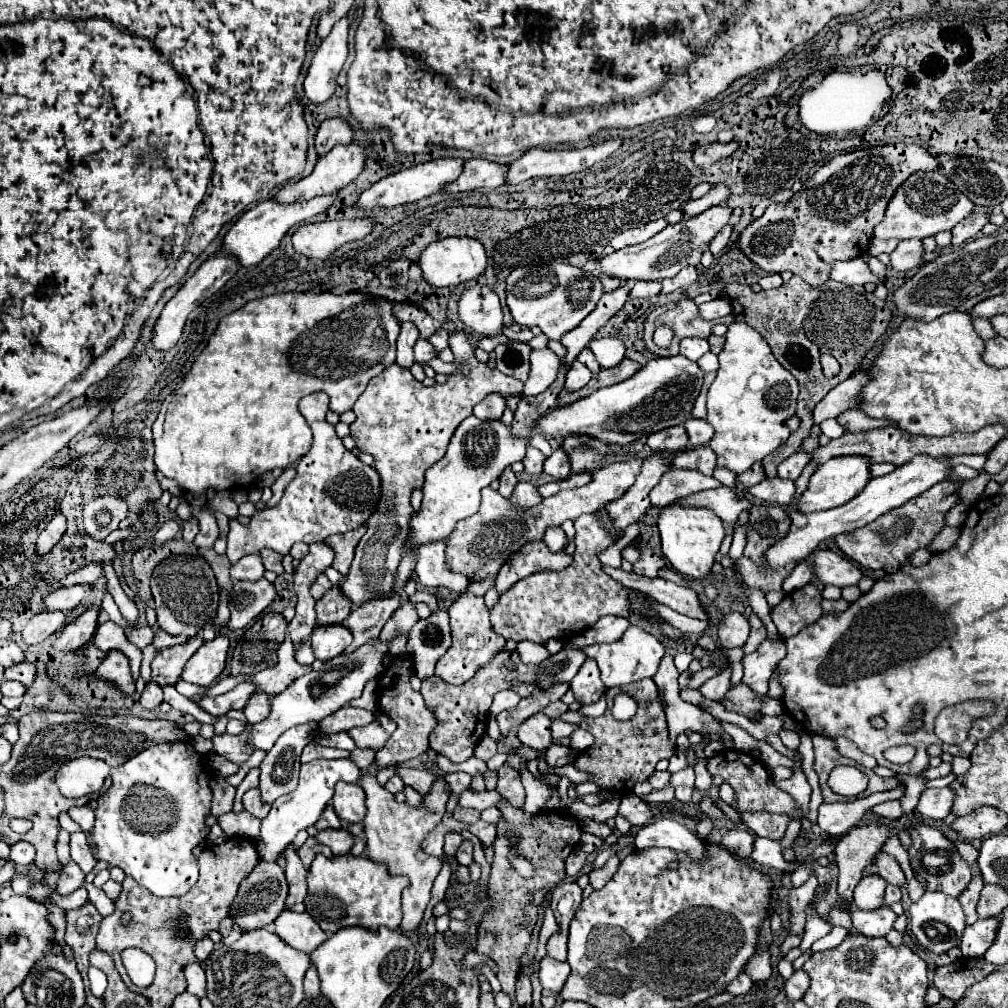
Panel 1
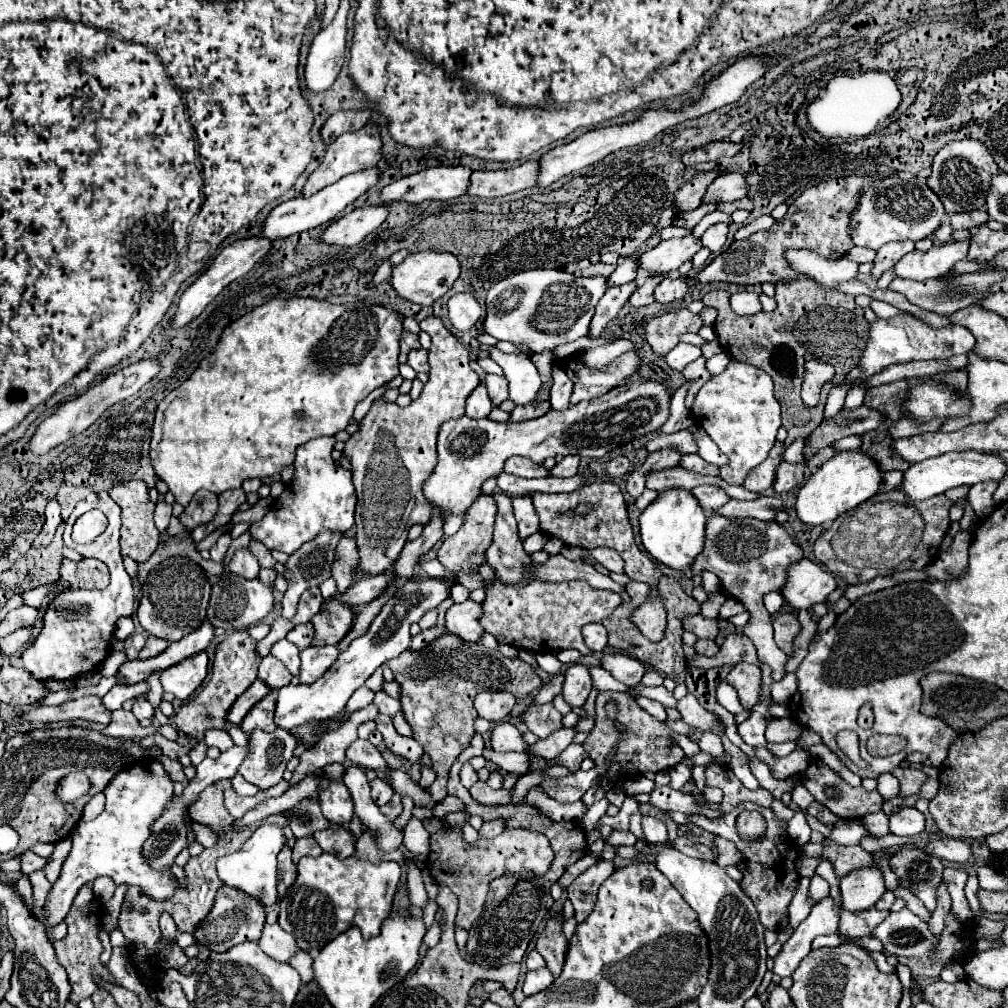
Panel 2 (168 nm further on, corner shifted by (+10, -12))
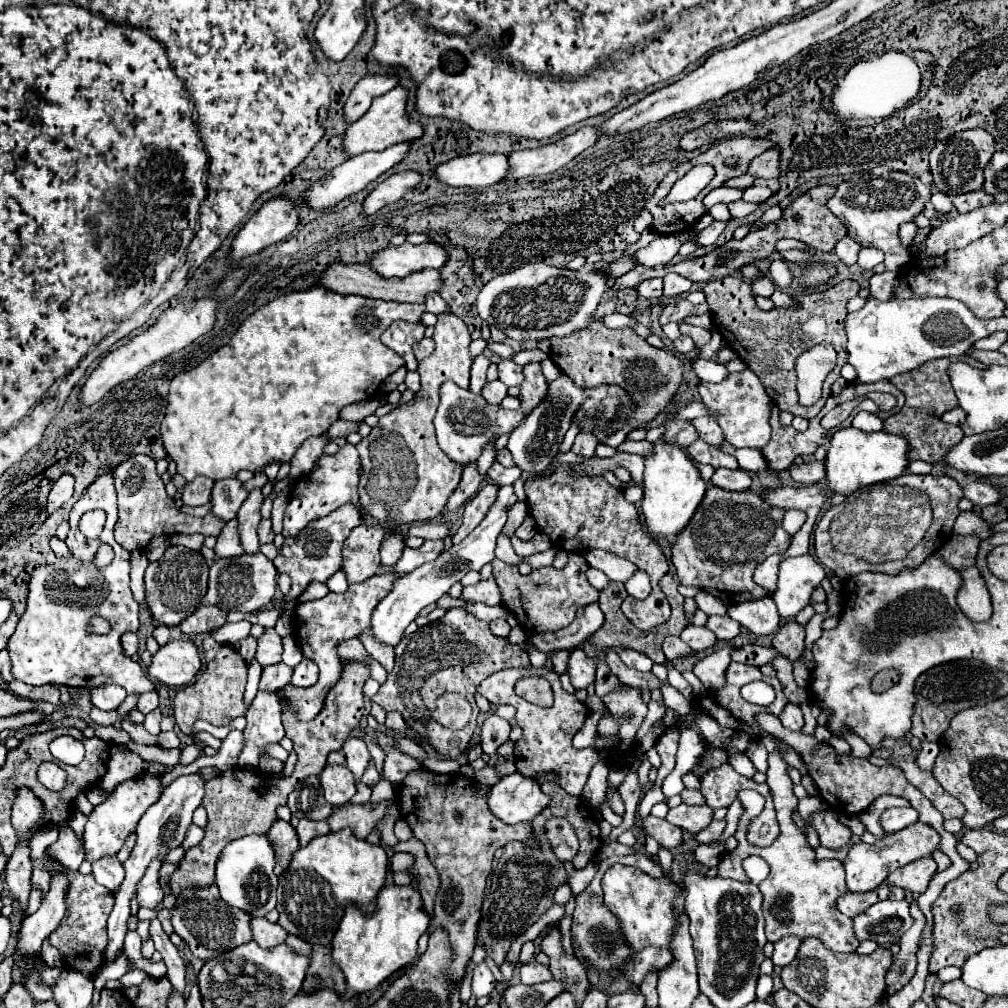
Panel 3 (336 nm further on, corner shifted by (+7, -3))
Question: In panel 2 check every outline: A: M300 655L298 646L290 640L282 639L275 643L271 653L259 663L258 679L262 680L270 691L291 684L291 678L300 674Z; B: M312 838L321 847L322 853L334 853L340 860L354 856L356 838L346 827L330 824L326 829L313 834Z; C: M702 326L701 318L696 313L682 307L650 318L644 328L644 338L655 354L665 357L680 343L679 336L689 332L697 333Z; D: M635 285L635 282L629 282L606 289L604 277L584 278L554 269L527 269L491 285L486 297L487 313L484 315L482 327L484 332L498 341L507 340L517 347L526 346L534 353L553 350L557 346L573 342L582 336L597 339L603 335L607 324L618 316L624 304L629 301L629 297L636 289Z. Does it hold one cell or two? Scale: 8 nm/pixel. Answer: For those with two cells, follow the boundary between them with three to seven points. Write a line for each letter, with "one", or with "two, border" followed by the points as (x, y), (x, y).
A: two, border (271, 654), (282, 663), (293, 674)
B: one
C: one
D: two, border (606, 289), (595, 305), (587, 331), (588, 335)

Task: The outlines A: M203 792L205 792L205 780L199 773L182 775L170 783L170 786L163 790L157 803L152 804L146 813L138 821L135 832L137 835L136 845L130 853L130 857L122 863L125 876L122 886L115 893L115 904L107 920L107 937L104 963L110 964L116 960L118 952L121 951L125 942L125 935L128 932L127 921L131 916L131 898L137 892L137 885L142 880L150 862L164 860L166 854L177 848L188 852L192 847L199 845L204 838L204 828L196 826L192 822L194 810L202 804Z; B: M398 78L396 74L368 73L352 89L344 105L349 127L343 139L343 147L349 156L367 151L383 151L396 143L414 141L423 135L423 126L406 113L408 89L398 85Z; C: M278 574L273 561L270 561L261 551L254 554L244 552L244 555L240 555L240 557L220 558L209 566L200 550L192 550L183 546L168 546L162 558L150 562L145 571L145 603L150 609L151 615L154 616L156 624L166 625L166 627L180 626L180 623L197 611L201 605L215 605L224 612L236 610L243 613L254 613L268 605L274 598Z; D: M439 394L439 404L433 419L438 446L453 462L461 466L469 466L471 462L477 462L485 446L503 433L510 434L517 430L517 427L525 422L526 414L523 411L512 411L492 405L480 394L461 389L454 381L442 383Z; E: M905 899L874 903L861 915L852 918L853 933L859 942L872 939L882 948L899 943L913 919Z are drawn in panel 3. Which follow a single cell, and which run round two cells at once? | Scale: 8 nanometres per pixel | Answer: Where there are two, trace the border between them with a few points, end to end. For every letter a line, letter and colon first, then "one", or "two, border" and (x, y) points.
A: two, border (192, 822), (178, 845), (179, 847)
B: two, border (398, 85), (377, 96), (370, 103), (369, 108), (364, 114), (349, 123)
C: two, border (209, 566), (207, 587), (201, 598), (202, 604)
D: one
E: one

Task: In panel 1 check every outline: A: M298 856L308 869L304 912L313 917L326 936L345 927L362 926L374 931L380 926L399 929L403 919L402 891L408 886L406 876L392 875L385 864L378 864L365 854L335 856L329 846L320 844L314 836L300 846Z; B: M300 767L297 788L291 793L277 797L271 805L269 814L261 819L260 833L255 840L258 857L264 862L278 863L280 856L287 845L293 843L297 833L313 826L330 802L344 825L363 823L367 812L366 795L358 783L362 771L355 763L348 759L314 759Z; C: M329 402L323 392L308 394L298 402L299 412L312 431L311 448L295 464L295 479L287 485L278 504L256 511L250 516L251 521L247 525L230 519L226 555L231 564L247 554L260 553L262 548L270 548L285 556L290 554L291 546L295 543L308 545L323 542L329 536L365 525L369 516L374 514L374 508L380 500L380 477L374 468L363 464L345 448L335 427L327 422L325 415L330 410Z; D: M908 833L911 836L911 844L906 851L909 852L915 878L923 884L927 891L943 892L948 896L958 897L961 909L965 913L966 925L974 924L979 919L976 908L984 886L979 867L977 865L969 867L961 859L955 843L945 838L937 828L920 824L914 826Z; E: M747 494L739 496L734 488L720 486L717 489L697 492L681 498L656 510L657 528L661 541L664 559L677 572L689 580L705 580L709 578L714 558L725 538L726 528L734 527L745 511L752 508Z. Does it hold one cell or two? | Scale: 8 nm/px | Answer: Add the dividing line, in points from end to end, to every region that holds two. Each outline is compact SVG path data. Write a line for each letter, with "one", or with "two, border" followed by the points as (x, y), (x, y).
A: two, border (334, 855), (325, 856), (322, 853), (318, 853), (310, 861), (309, 868)
B: two, border (357, 783), (339, 782), (333, 788), (331, 801)
C: one
D: two, border (972, 867), (971, 872), (973, 874), (959, 896)
E: two, border (675, 502), (708, 507), (721, 520), (725, 528)

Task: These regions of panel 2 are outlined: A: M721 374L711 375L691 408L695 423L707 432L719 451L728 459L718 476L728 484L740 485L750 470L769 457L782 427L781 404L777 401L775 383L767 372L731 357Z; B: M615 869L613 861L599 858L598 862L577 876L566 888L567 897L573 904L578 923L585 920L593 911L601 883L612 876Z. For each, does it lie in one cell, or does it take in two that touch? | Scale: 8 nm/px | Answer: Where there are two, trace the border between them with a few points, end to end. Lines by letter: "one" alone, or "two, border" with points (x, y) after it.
A: one
B: one

